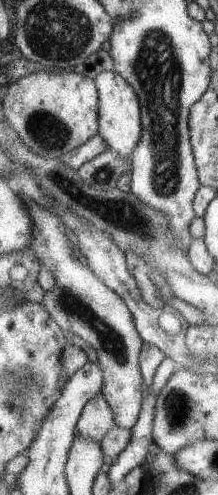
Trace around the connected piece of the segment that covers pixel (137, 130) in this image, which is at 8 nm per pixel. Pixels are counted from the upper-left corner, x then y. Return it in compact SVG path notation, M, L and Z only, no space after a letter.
M113 70L102 71L96 81L99 93L100 104L98 114L100 117L100 133L109 144L109 150L115 150L128 159L131 163L133 152L143 133L143 122L141 113L140 97L136 89L120 73Z

